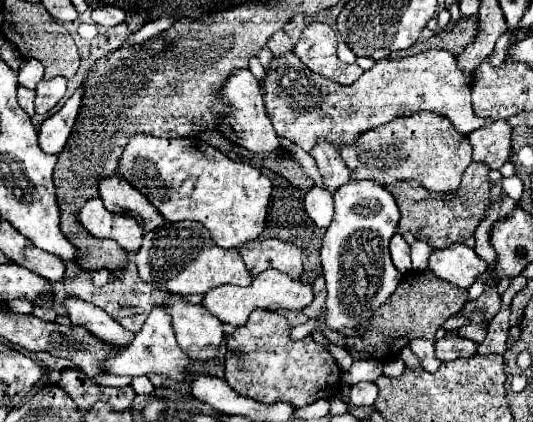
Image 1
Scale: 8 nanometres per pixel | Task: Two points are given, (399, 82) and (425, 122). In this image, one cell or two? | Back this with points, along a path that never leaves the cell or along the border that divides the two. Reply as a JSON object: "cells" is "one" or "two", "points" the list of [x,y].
{"cells":"two","points":[[380,125],[389,123],[398,117],[410,117],[410,115],[419,112],[432,112],[437,113],[440,117],[449,119],[454,129],[463,135]]}

